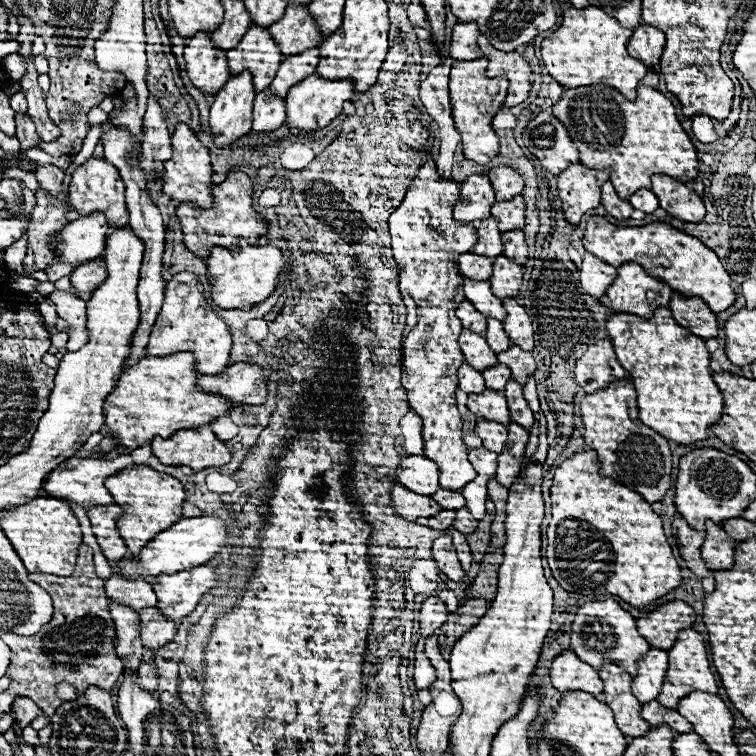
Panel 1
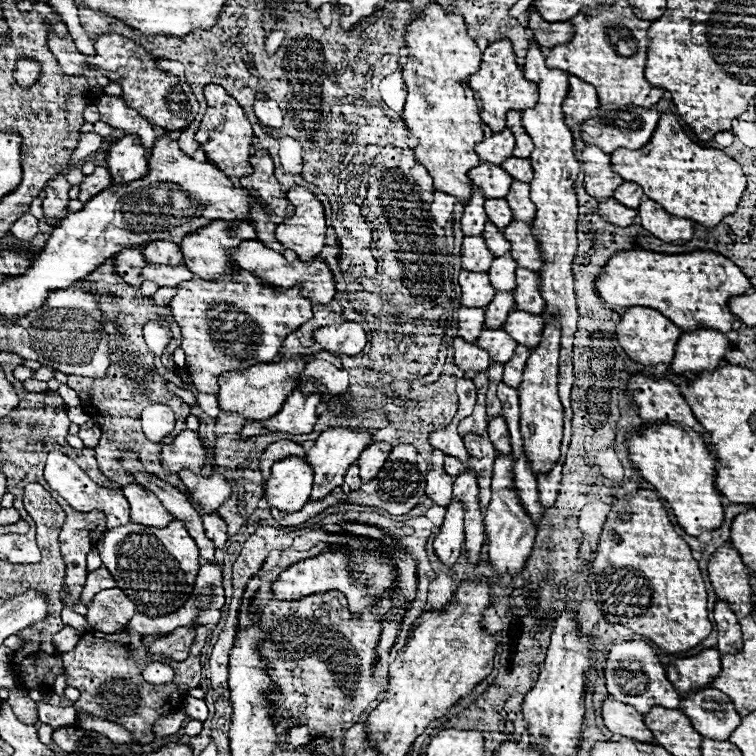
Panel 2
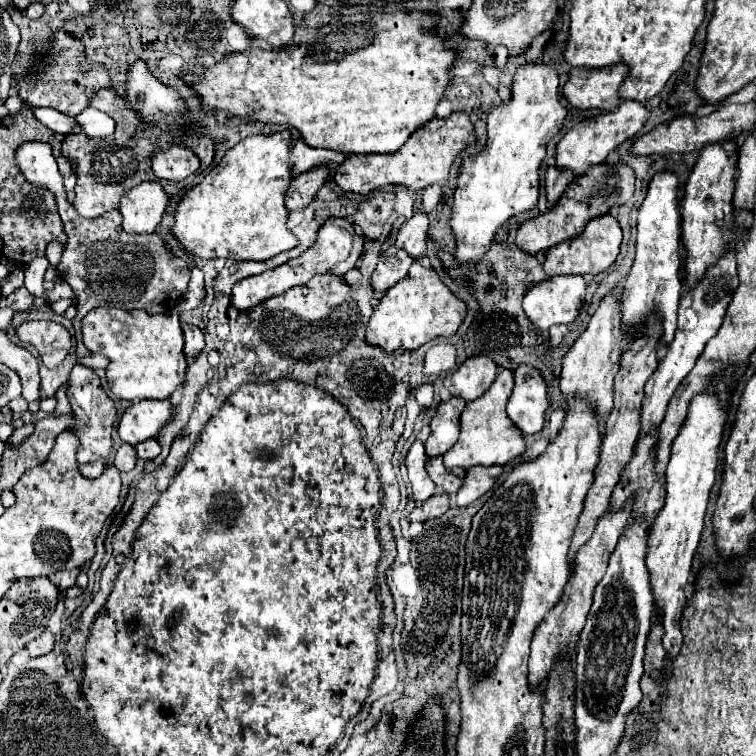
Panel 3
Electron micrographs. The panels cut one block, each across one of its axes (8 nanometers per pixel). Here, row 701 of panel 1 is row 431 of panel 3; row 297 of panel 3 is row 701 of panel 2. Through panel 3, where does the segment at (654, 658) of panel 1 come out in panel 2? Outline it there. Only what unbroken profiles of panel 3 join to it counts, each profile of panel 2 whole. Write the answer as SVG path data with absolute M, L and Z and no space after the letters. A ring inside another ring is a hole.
M704 688L688 698L682 698L680 710L690 718L692 726L710 740L728 740L742 720L732 700L714 688Z

